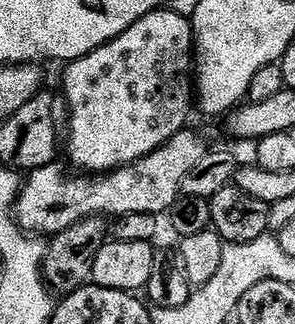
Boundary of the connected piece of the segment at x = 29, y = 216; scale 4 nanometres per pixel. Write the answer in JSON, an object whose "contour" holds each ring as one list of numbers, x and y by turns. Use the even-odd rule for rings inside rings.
{"contour":[[186,129,155,149,155,153,120,167,118,171,101,173,96,177,73,173,77,175,65,179,60,162,41,167,38,171,28,172,21,193,17,196,17,224,22,231,34,236,52,237,71,229,71,225,79,221,94,217,124,217,129,214,164,216,182,198,187,173,191,173,191,169,203,161,206,153,204,141,192,129]]}

